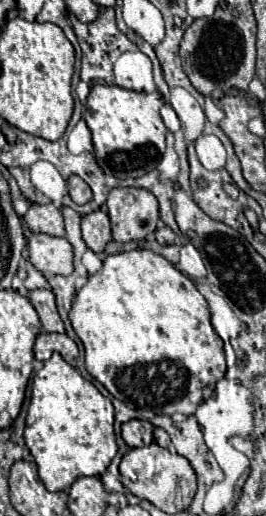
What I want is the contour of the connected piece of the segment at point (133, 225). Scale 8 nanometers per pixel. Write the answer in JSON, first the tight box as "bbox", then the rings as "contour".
{"bbox":[107,188,159,240],"contour":[[[115,188],[107,196],[113,240],[145,240],[159,222],[157,198],[143,188]]]}

